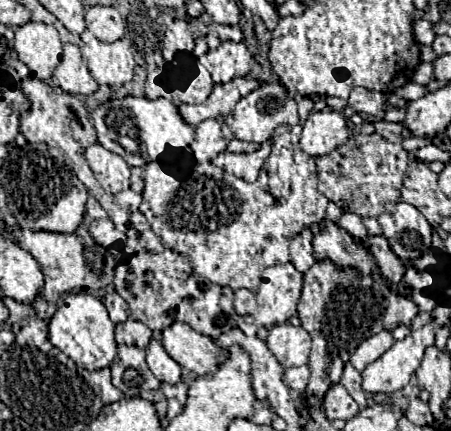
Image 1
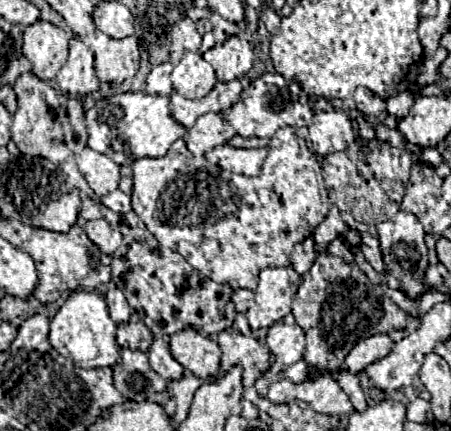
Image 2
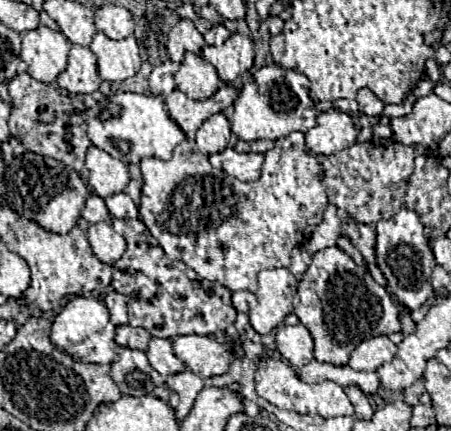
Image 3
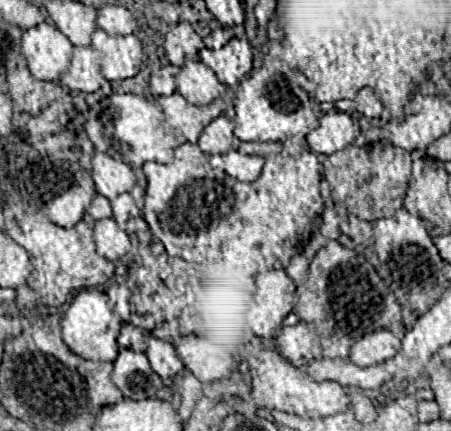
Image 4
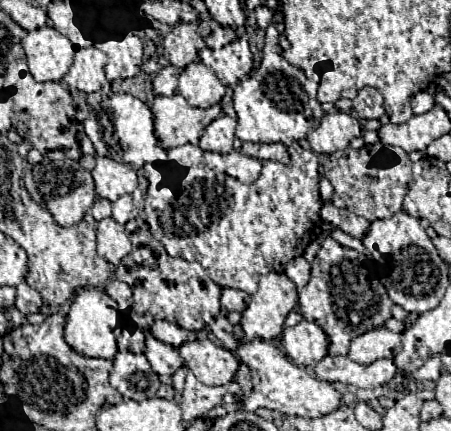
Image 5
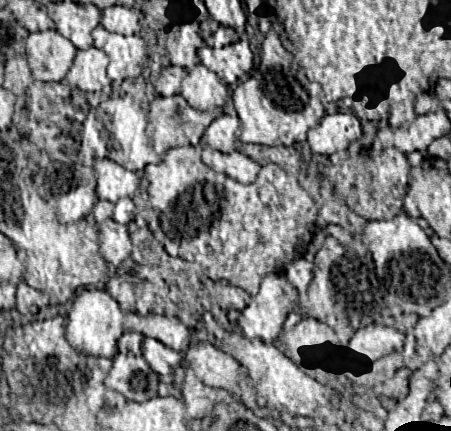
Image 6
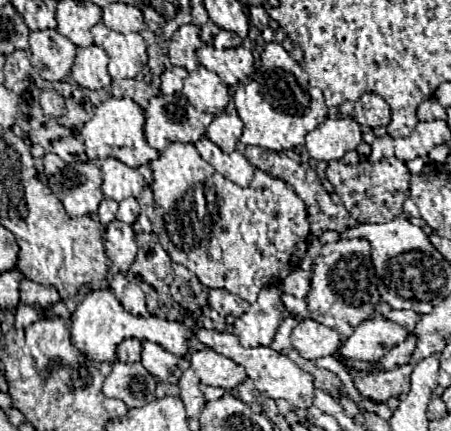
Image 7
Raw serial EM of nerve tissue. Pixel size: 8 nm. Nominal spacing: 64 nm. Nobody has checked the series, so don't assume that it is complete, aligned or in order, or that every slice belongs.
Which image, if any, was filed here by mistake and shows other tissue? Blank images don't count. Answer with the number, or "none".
none

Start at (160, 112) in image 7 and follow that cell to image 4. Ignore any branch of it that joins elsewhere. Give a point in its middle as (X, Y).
(181, 119)

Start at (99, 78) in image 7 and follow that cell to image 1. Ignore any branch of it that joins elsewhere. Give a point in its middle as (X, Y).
(72, 77)

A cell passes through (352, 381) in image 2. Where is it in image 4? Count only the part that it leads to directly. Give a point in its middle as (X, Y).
(366, 411)

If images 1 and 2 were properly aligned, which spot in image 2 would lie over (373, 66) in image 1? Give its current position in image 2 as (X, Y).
(374, 65)

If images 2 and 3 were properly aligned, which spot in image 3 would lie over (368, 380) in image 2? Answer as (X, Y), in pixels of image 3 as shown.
(371, 384)

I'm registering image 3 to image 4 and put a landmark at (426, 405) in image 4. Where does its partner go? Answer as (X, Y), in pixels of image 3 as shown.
(423, 409)

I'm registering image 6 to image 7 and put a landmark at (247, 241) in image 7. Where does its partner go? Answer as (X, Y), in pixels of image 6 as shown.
(249, 231)

